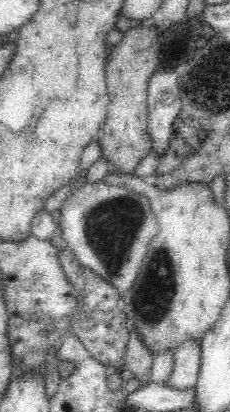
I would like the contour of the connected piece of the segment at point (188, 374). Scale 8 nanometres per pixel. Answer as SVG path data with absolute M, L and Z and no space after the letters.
M185 341L179 350L175 351L171 377L163 386L185 392L187 388L196 386L201 359L200 343Z

